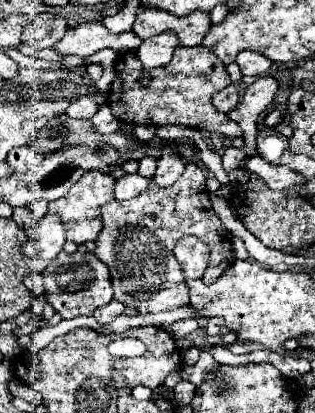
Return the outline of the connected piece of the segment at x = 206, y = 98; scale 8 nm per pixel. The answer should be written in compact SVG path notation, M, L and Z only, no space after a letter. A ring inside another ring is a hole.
M179 45L167 67L151 71L151 83L143 87L139 79L143 77L141 61L135 53L119 55L115 63L115 81L111 85L111 109L117 119L123 123L137 123L137 125L169 125L181 123L187 127L197 127L203 131L217 131L229 137L243 137L243 131L237 123L233 123L225 113L219 113L213 103L213 91L221 91L231 85L227 67L203 45L197 47L183 47Z

